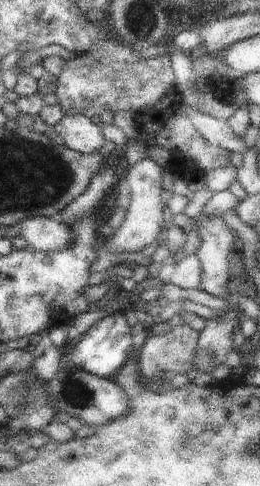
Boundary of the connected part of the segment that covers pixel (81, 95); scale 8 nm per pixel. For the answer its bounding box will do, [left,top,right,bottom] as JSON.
[55,38,175,118]

